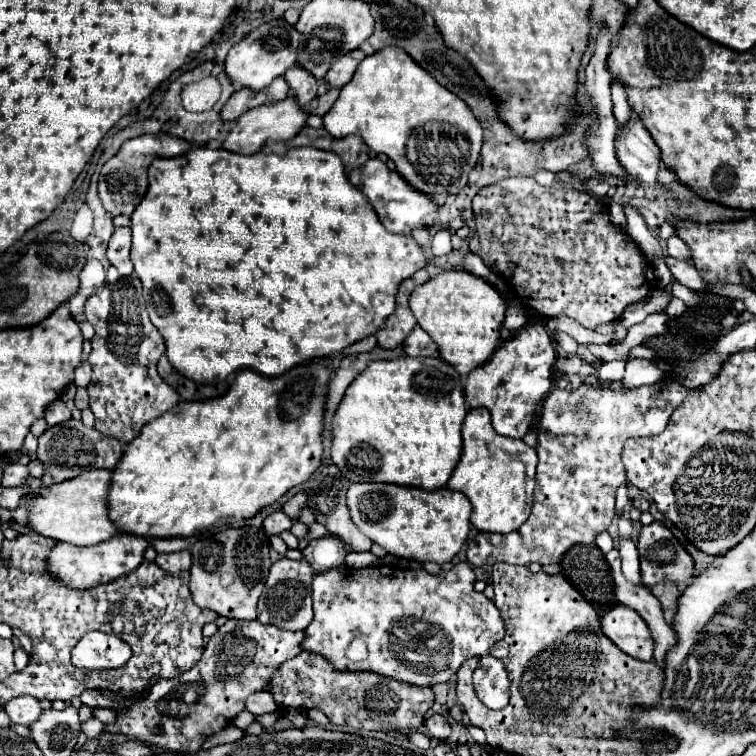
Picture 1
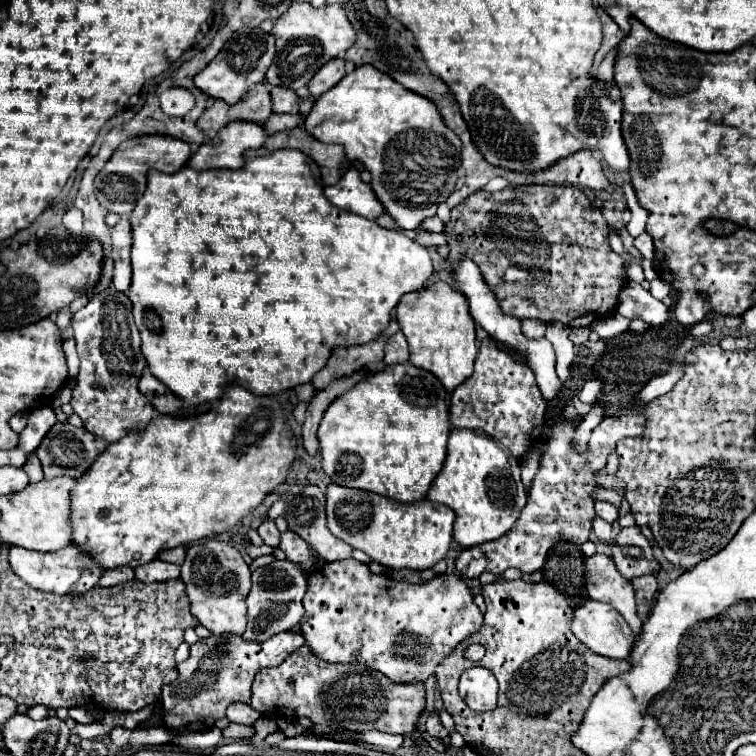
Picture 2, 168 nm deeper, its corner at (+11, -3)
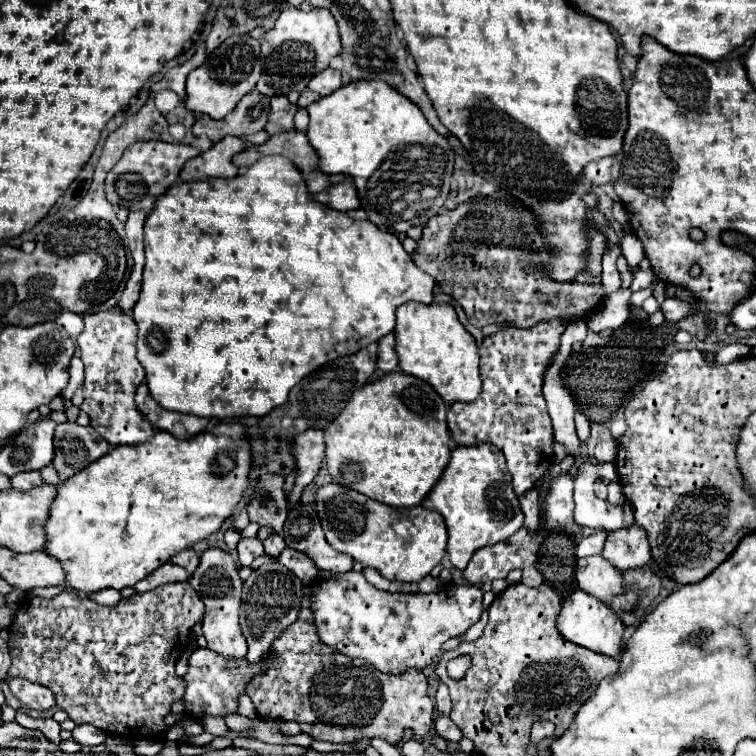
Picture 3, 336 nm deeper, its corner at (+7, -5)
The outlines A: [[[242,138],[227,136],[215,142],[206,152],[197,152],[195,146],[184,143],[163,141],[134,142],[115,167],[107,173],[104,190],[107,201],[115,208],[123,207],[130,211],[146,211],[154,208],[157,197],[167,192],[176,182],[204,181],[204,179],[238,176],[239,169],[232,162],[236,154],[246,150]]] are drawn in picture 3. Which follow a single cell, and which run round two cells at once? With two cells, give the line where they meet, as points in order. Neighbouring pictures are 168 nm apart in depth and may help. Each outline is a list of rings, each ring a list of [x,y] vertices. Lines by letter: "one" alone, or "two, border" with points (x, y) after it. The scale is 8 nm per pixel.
A: two, border (197, 154), (180, 168), (177, 176), (178, 180)

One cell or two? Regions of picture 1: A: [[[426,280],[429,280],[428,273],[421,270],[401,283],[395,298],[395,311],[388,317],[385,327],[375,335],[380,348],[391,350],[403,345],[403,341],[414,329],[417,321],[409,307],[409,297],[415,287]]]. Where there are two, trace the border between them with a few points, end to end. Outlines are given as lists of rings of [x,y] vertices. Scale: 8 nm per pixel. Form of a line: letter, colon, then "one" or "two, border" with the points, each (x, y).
A: one

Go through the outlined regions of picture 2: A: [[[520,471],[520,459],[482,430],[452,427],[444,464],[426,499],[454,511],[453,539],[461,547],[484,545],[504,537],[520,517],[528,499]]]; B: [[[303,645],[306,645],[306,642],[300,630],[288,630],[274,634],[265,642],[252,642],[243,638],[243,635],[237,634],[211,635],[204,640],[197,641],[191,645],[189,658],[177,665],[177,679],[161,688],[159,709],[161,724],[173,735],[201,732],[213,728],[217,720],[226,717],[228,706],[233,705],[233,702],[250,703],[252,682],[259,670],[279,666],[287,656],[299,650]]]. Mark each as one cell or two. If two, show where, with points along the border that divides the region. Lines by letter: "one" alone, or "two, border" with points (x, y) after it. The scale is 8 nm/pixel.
A: one
B: one

